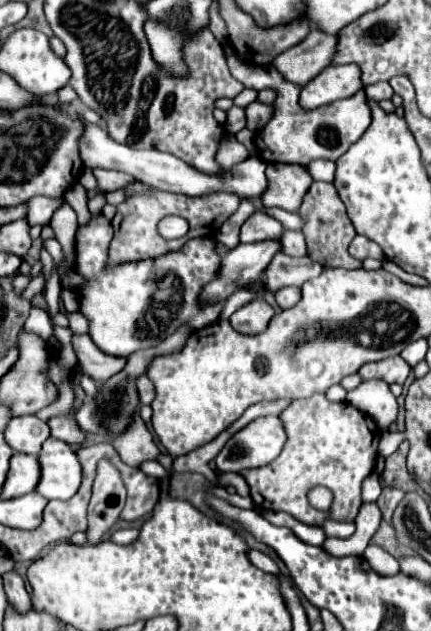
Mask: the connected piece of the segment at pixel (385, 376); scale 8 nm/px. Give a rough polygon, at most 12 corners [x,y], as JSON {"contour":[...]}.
{"contour":[[393,355],[365,363],[359,369],[363,379],[405,383],[411,365]]}

